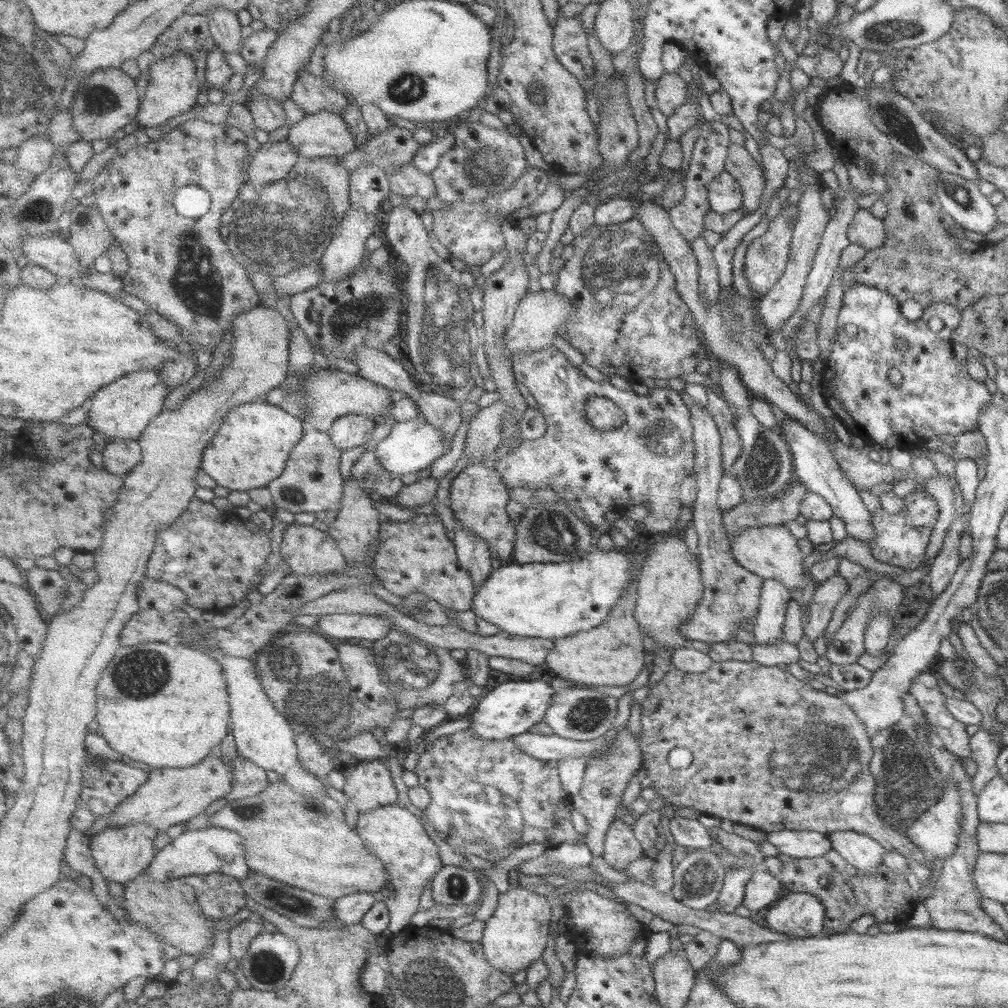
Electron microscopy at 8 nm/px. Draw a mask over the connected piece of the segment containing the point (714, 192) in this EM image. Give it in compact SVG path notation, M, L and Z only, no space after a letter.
M725 171L710 181L707 195L711 210L718 214L728 214L743 206L743 191L739 182Z

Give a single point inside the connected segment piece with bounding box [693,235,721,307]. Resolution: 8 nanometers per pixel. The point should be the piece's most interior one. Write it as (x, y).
(710, 286)

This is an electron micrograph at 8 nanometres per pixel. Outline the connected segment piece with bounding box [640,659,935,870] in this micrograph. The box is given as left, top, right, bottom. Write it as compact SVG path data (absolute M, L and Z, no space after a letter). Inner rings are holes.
M752 659L751 661L736 661L736 660L726 660L720 662L714 662L714 666L703 673L693 673L688 672L682 669L678 669L677 667L673 666L671 670L666 674L666 676L653 688L649 691L649 695L646 697L645 701L642 703L642 717L641 717L641 726L643 727L643 731L641 732L640 743L643 750L643 766L644 766L644 773L649 775L653 780L652 787L658 792L659 798L663 800L664 808L663 811L663 824L662 826L669 831L671 826L671 820L675 817L676 812L680 810L680 808L693 808L696 811L700 811L702 814L707 813L712 816L716 816L721 820L731 820L733 823L744 823L750 826L753 826L755 829L762 830L766 834L769 832L778 832L781 830L813 830L814 832L820 832L820 834L829 835L836 831L841 830L853 830L854 832L859 832L869 836L870 838L876 839L886 850L888 851L896 851L905 856L907 859L912 858L912 860L916 860L916 862L923 864L924 861L932 862L931 867L927 867L932 870L934 866L934 858L935 856L927 853L920 847L916 847L916 843L909 840L908 837L905 837L904 834L900 834L900 832L894 830L880 815L879 810L876 804L874 804L874 789L875 789L875 780L870 772L870 761L873 757L873 746L872 746L872 738L870 738L869 734L867 733L866 727L864 723L856 716L856 713L844 702L844 699L841 699L839 696L834 696L831 691L821 691L814 689L810 683L801 681L796 679L789 671L784 671L776 666L763 666L762 664L758 664L758 662L754 662ZM684 747L691 750L694 754L694 761L687 769L676 769L670 765L670 752L674 750L674 748Z

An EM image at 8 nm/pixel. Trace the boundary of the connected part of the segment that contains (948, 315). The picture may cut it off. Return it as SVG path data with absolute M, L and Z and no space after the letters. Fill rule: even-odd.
M860 283L845 291L836 323L835 341L821 371L821 387L825 403L850 435L861 436L866 442L876 442L887 449L895 446L910 452L914 448L922 449L932 436L956 436L978 429L981 410L991 402L992 394L985 383L974 380L952 354L952 331L959 327L961 318L961 312L956 309L950 303L932 303L924 308L922 318L911 322L904 318L900 303L889 292ZM933 317L940 318L944 323L938 333L928 329L928 322ZM847 324L856 326L858 331L854 338L844 331ZM902 341L907 344L904 354L899 352ZM890 368L898 368L902 373L900 385L893 385L888 380Z

